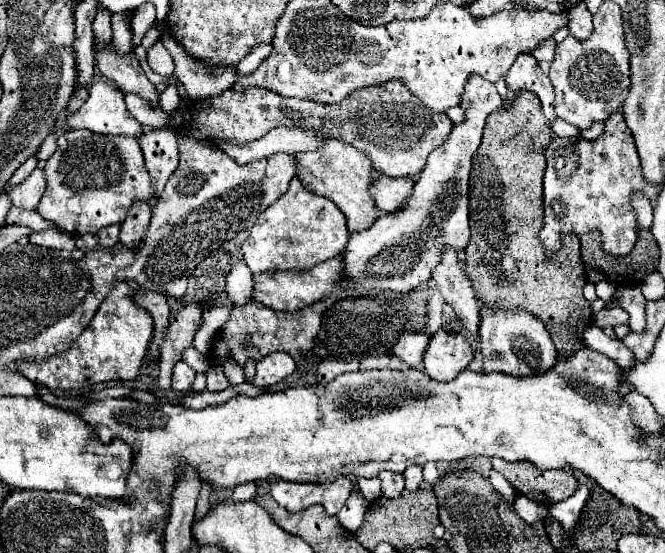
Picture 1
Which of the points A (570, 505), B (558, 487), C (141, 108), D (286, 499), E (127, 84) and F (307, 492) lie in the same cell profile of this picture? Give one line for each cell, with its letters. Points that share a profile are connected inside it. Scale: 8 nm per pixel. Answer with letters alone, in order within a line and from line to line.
A
B
C
D F
E

